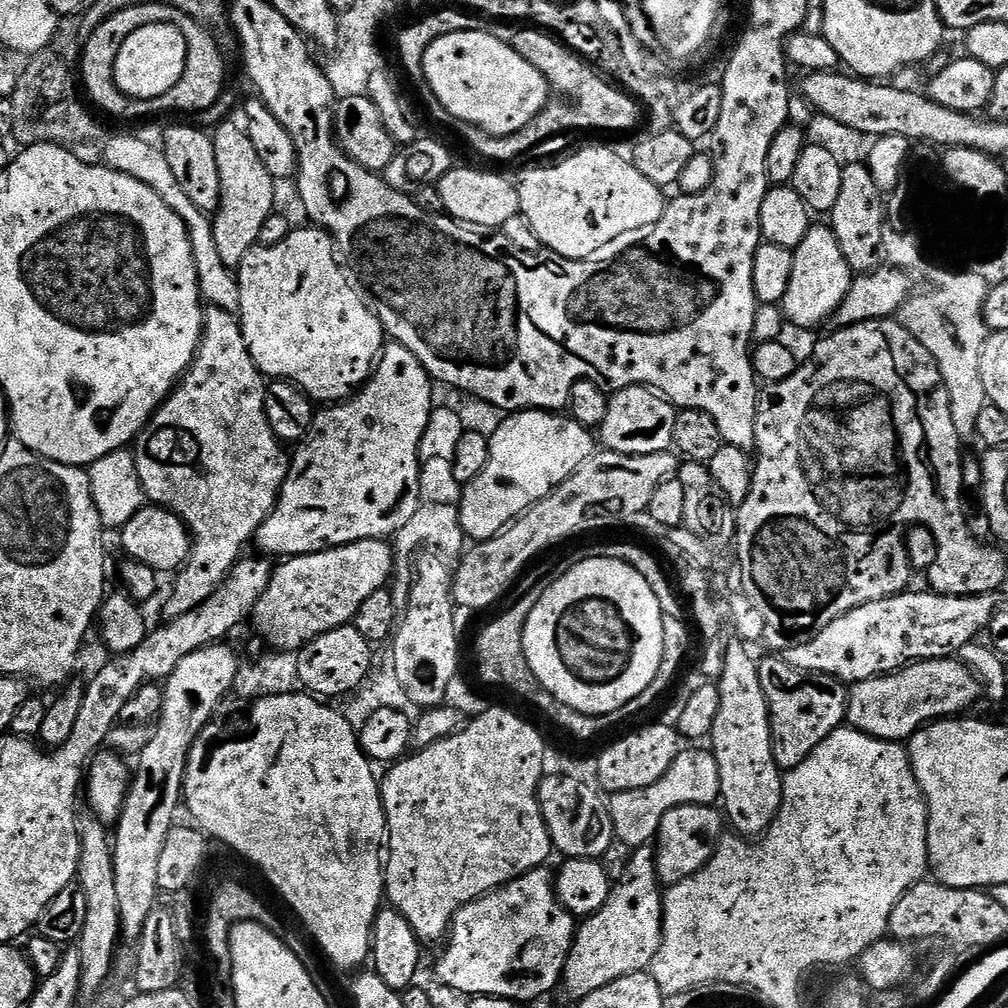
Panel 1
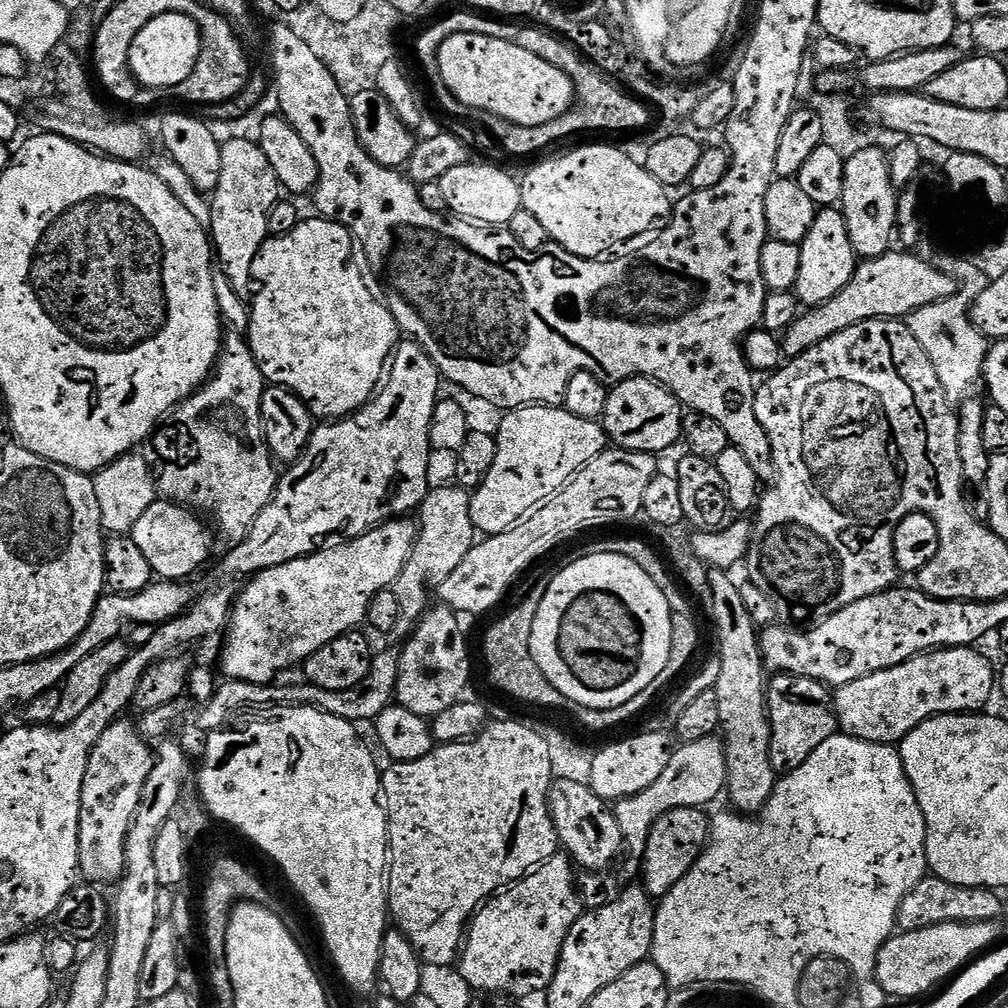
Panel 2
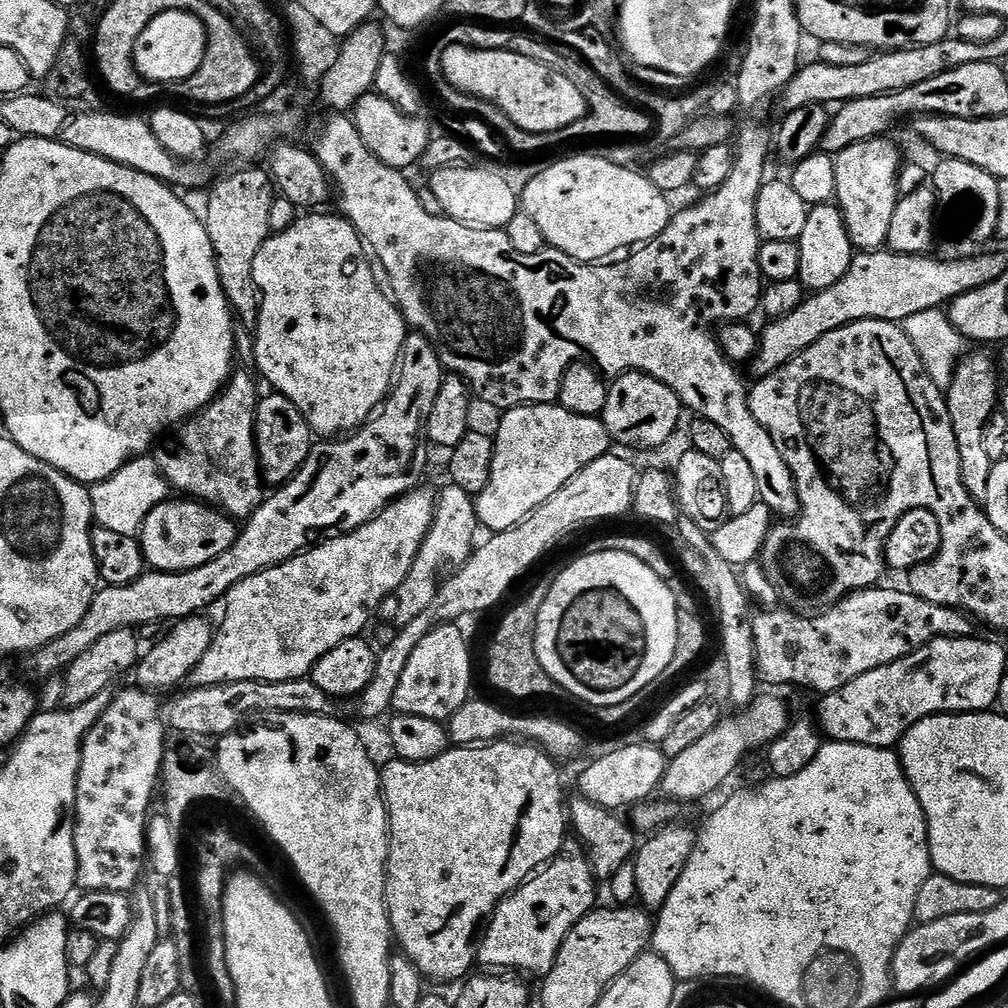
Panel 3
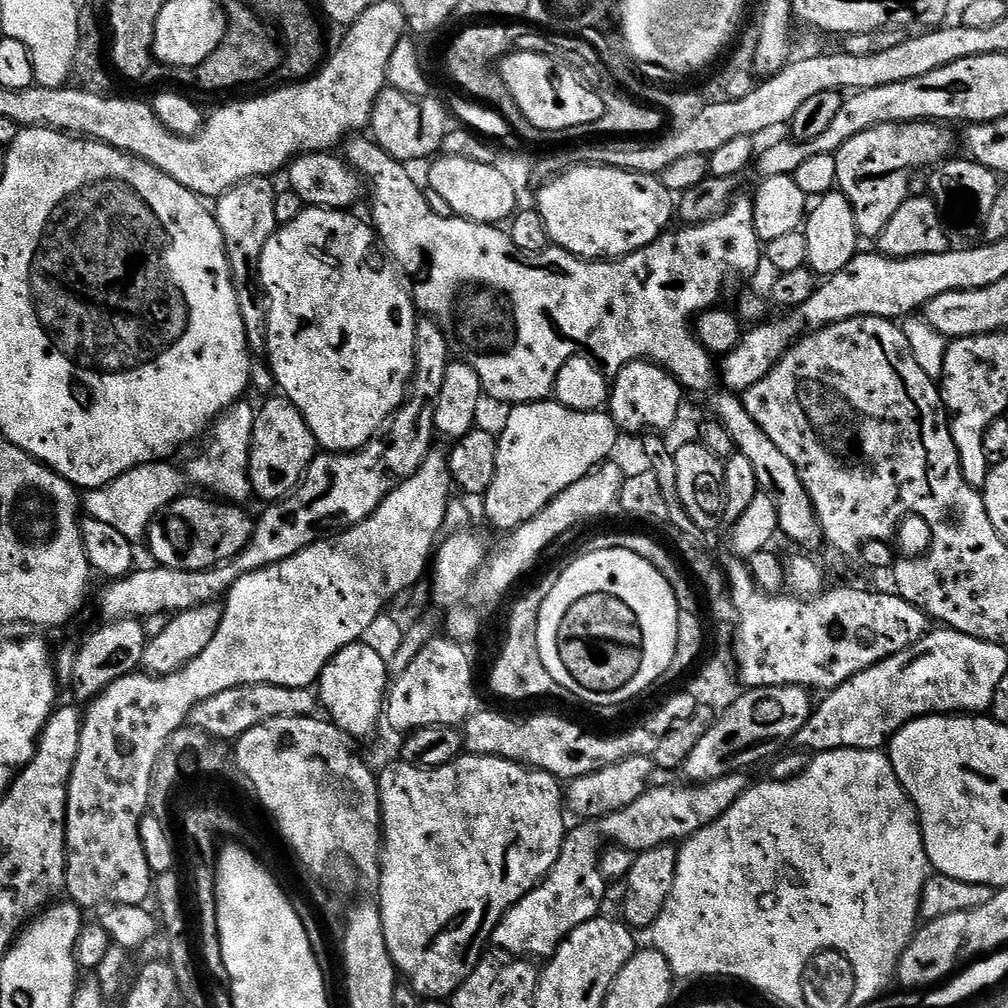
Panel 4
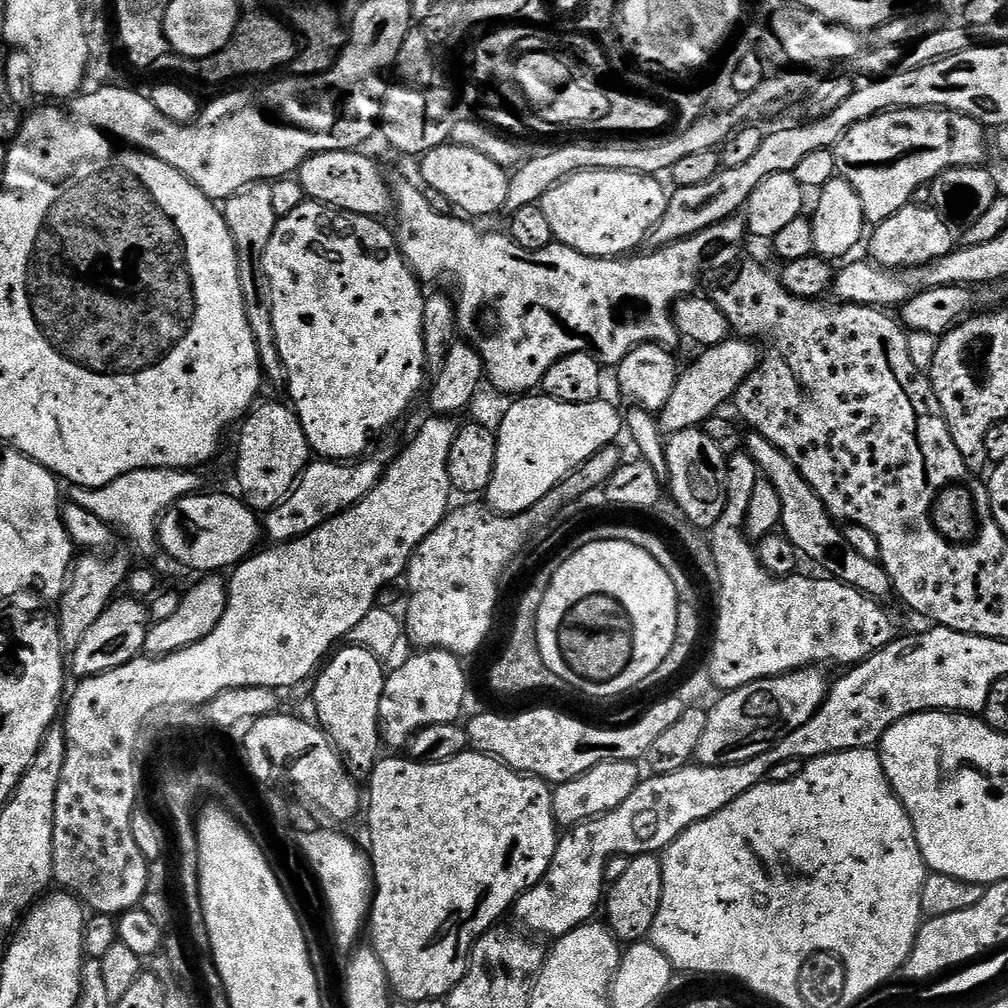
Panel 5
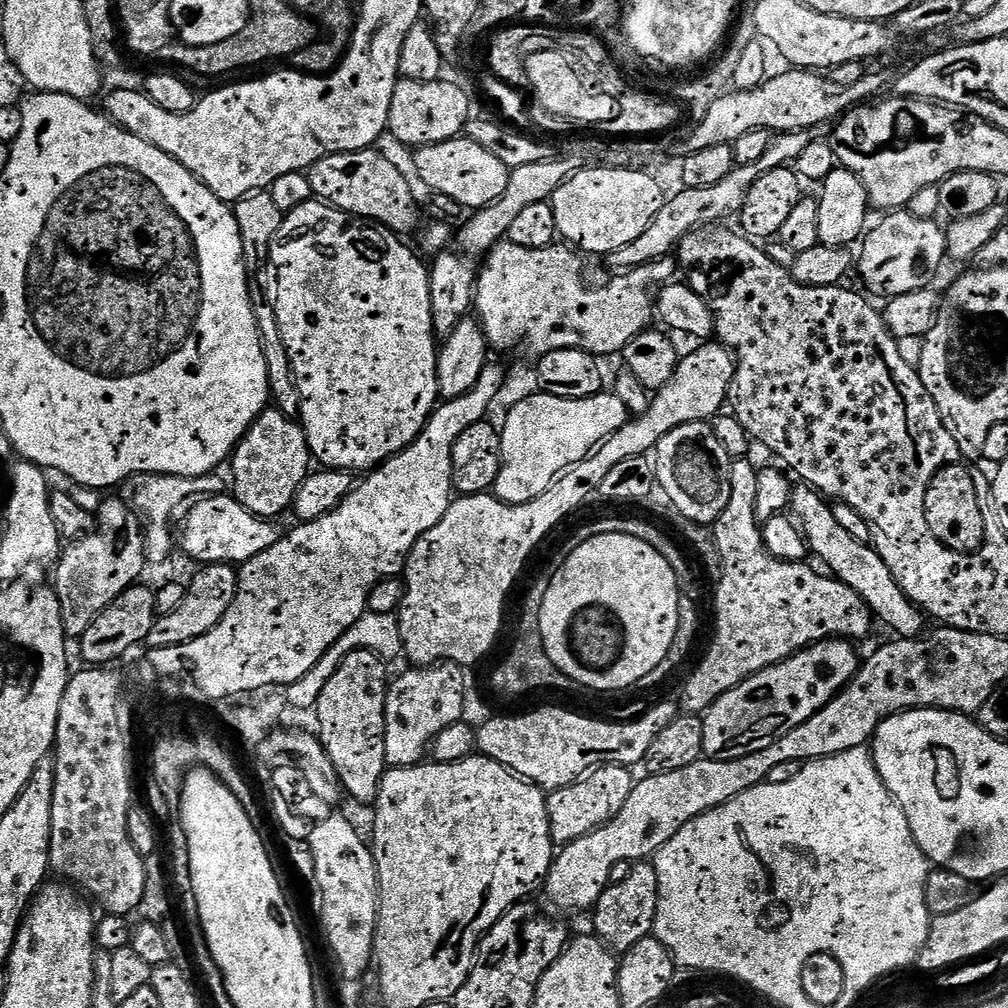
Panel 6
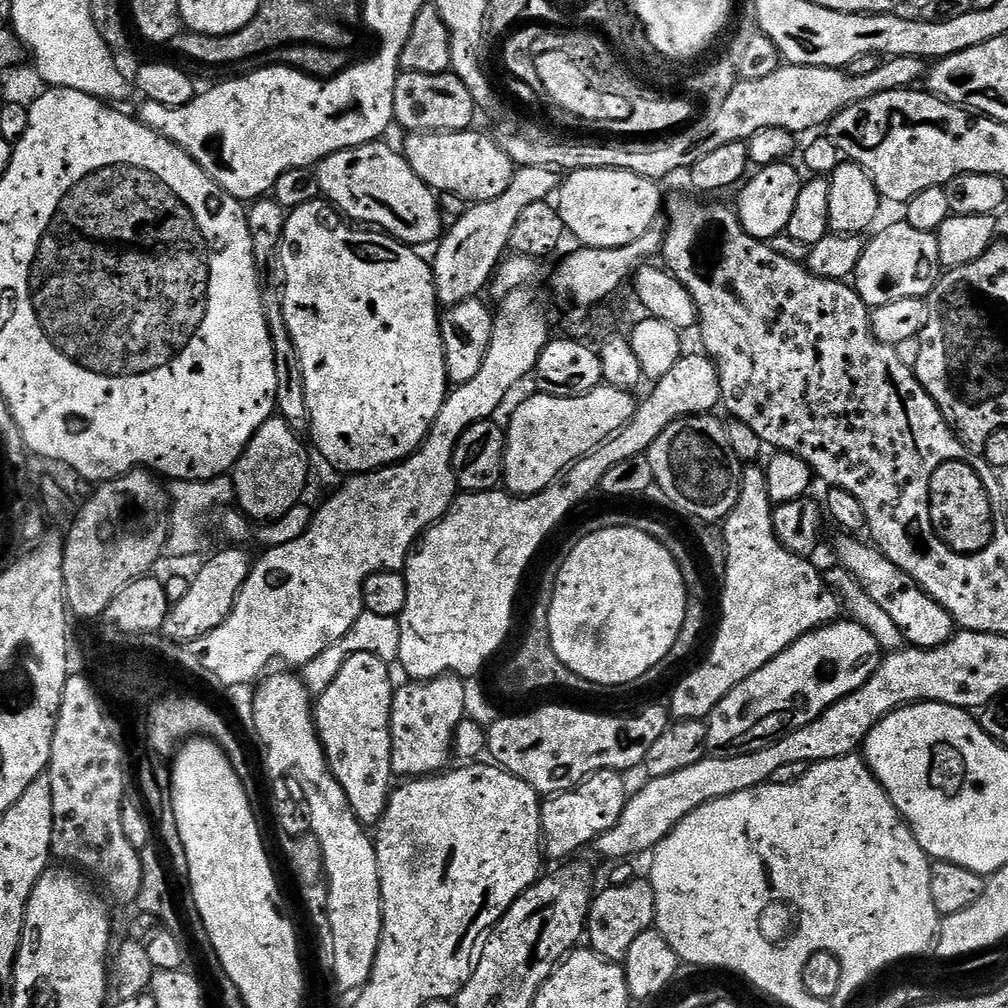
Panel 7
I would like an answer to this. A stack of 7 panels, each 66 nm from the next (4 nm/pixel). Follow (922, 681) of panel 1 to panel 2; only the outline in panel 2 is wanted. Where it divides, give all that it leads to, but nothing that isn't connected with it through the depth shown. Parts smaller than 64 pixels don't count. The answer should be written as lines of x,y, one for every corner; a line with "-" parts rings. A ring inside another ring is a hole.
969,646
967,648
938,648
930,652
924,652
921,656
910,658
906,662
902,662
893,668
886,670
878,670
874,674
870,674
866,678
858,678
854,682
850,682
846,686
835,689
834,692
834,707
836,710
836,722
839,731
845,736
853,736
859,740
866,742
874,742
875,744
891,744
893,746
899,745
900,741
906,738
906,734
910,734
910,730
914,730
924,720
929,720
931,716
951,716
953,714
976,714
981,711
980,708
992,696
992,691
995,693
998,688
998,672
997,669
992,669
992,664
983,656
982,653
976,652
975,647

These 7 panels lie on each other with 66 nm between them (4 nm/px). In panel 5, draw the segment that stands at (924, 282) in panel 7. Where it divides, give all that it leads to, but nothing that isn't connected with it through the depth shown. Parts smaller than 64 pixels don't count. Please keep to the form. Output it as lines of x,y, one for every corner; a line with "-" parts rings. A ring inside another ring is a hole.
907,204
905,208
871,229
870,239
867,241
867,244
869,243
867,255
880,267
889,270
923,268
925,264
953,251
952,228
944,220
947,219
937,212
935,207
927,204

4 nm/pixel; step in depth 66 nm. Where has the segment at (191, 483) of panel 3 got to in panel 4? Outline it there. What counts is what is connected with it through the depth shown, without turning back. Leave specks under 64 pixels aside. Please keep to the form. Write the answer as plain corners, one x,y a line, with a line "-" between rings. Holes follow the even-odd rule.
244,398
237,400
216,417
203,437
204,445
197,450
196,456
189,458
186,467
186,476
191,483
193,480
198,487
205,488
200,490
224,502
244,502
240,500
253,495
252,483
248,477
248,459
257,409
251,408
246,401

